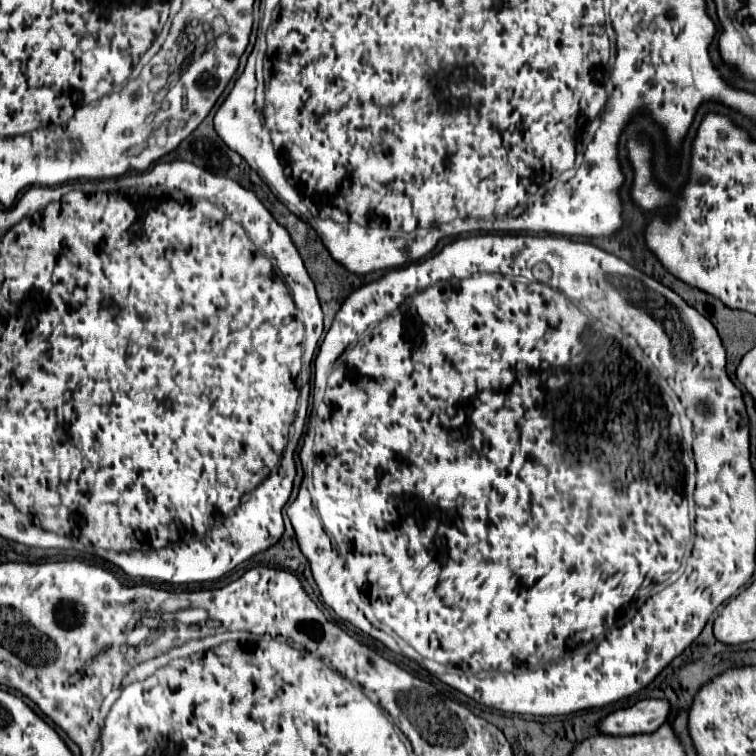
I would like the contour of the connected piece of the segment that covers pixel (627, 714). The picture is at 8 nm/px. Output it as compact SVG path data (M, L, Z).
M644 699L632 707L610 713L600 723L600 731L606 735L640 735L652 733L670 717L670 705L666 699Z

